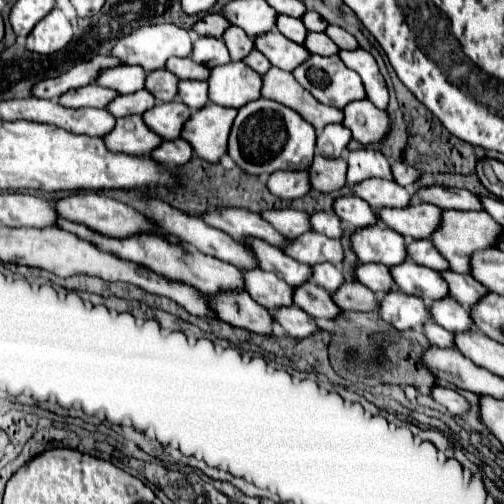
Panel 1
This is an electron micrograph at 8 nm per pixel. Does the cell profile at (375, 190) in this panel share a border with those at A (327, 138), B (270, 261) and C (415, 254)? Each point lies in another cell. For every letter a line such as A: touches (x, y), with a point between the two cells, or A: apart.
A: apart
B: apart
C: apart

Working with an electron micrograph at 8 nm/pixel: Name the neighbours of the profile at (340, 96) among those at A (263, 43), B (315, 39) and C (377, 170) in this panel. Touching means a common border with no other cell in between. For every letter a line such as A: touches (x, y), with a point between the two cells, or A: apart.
A: touches (300, 63)
B: touches (321, 55)
C: apart

